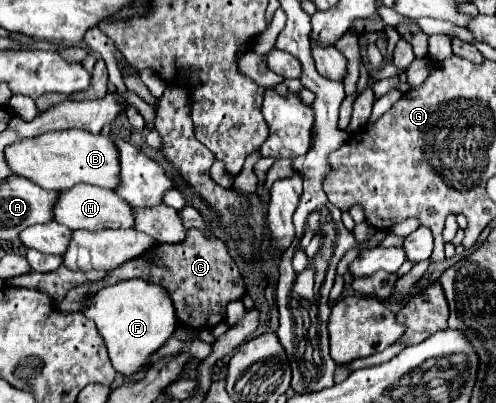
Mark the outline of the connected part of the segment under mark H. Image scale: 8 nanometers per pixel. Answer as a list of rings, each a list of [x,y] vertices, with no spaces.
[[[77,184],[61,192],[61,200],[55,208],[55,220],[71,230],[103,230],[103,228],[135,228],[133,208],[113,190],[97,188],[89,184]]]

